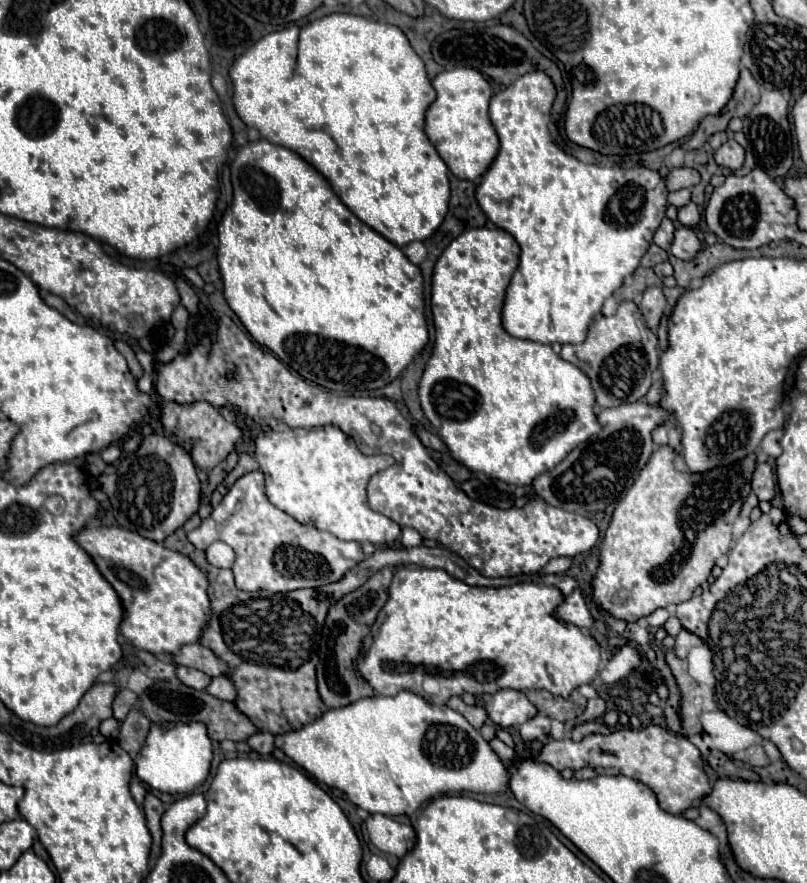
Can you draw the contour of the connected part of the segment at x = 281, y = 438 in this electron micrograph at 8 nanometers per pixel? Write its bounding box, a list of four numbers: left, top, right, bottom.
[255,426,401,544]

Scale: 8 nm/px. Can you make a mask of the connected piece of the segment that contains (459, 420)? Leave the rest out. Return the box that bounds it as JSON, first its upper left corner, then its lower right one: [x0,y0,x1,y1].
[419,228,601,486]

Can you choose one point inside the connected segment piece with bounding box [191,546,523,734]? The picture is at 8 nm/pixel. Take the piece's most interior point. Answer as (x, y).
(277, 689)

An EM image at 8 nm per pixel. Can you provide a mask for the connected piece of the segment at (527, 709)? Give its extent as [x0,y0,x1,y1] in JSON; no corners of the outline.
[485,690,537,728]

